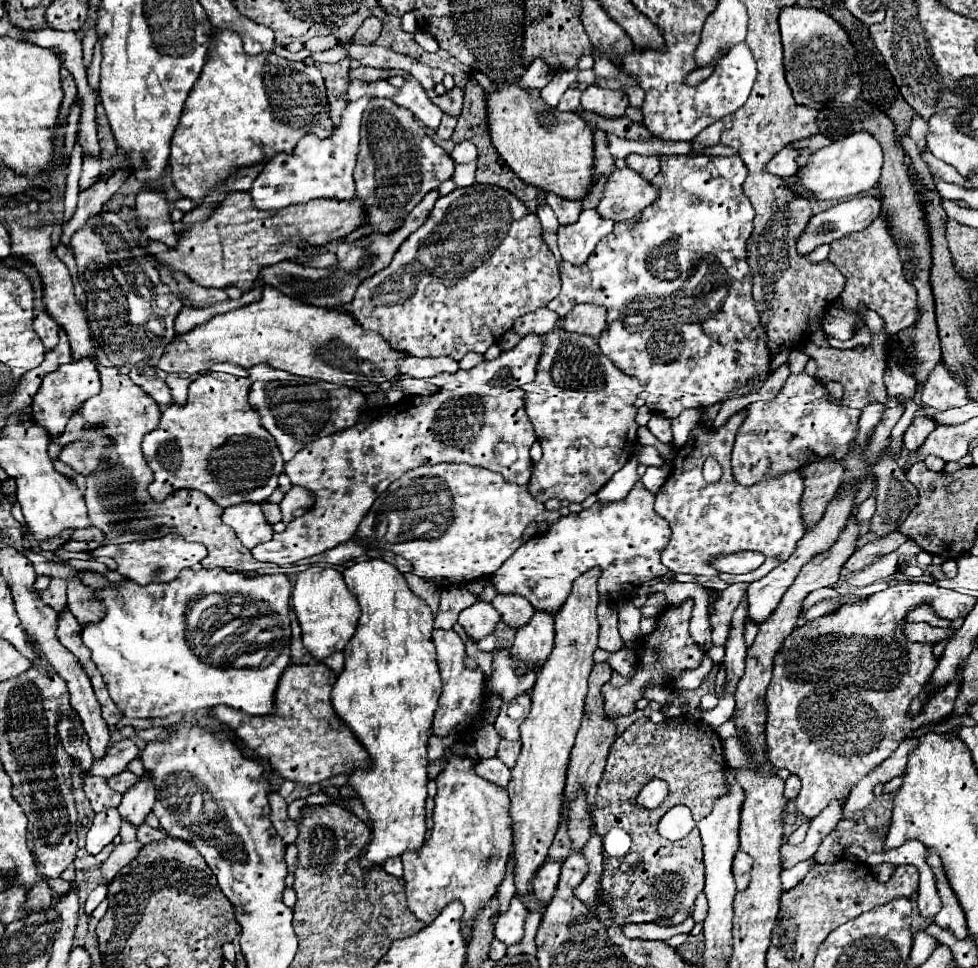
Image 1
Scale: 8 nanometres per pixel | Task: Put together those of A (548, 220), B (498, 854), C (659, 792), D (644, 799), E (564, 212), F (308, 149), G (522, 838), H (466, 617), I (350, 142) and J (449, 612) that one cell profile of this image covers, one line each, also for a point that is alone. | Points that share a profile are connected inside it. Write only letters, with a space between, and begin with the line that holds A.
A
B
C D
E
F I
G
H
J

